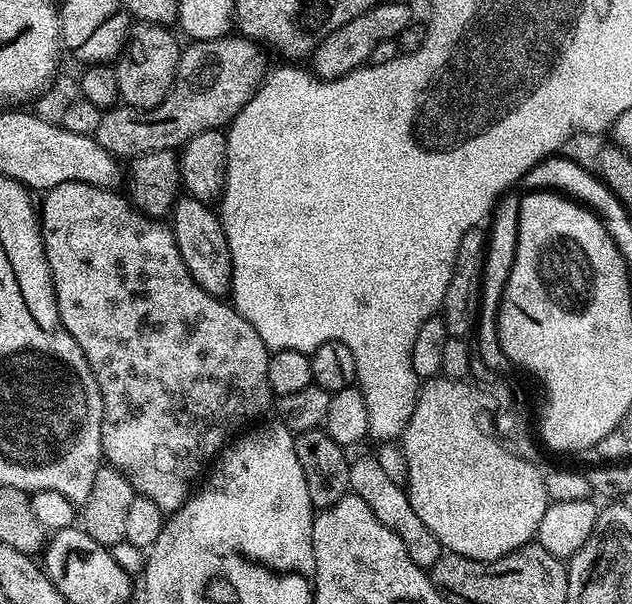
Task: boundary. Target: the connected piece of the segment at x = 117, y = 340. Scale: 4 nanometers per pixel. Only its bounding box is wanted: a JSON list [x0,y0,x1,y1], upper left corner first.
[40,181,272,515]

